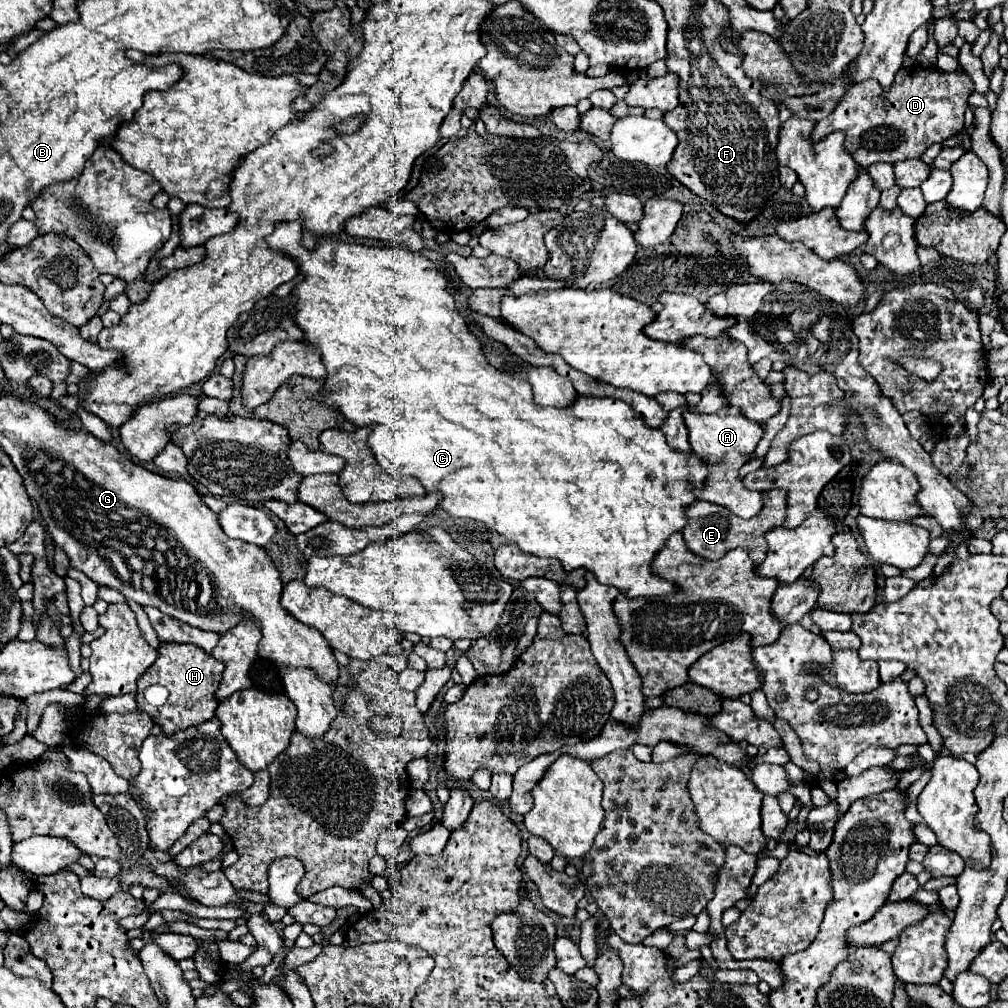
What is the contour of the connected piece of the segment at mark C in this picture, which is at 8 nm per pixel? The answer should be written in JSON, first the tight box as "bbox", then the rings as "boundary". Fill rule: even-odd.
{"bbox":[267,220,709,600],"boundary":[[[301,220],[295,222],[279,222],[275,226],[275,232],[267,236],[267,244],[273,250],[281,250],[287,256],[293,256],[299,264],[299,270],[305,274],[305,280],[295,286],[293,294],[299,298],[297,302],[297,314],[295,322],[305,330],[305,340],[309,344],[315,344],[321,350],[323,364],[327,368],[325,378],[325,396],[321,398],[325,404],[335,406],[339,412],[345,414],[349,422],[355,426],[371,426],[377,424],[370,434],[367,442],[377,462],[391,474],[407,474],[415,476],[427,492],[439,490],[443,494],[443,500],[439,506],[449,512],[451,516],[461,518],[473,518],[483,522],[487,528],[503,534],[507,540],[515,542],[523,552],[541,556],[541,558],[557,558],[563,564],[565,572],[573,572],[577,568],[587,568],[595,574],[595,578],[601,584],[615,586],[621,590],[629,600],[633,598],[649,598],[649,596],[669,596],[677,590],[673,582],[667,582],[653,574],[651,562],[653,558],[665,548],[665,542],[671,534],[681,532],[687,524],[685,510],[697,502],[693,488],[701,488],[705,484],[705,478],[709,476],[707,464],[693,452],[681,452],[667,444],[665,434],[659,428],[645,426],[637,414],[633,414],[633,408],[627,406],[623,400],[615,398],[599,398],[599,396],[587,396],[577,394],[575,402],[565,408],[543,408],[533,402],[533,390],[525,380],[511,378],[505,372],[499,372],[493,368],[483,352],[479,340],[471,334],[467,322],[455,308],[453,296],[447,292],[447,280],[437,270],[437,266],[423,258],[419,252],[405,252],[397,248],[369,248],[359,244],[345,244],[331,238],[319,238],[315,250],[307,250],[301,246]]]}

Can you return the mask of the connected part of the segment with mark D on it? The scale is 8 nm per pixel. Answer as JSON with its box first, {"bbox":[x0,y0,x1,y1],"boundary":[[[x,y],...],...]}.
{"bbox":[813,64,975,168],"boundary":[[[913,64],[895,74],[893,86],[883,92],[873,80],[851,84],[845,98],[823,120],[817,122],[813,138],[821,140],[833,130],[843,130],[849,142],[857,148],[851,150],[859,166],[867,168],[873,162],[895,164],[909,158],[919,158],[931,144],[957,136],[965,128],[967,98],[975,90],[973,80],[963,66],[955,72],[943,72],[935,66],[925,68]]]}

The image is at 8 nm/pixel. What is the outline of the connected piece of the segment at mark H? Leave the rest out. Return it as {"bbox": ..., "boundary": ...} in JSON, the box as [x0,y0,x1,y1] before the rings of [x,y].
{"bbox":[137,642,225,734],"boundary":[[[161,642],[159,658],[137,680],[137,704],[163,728],[165,734],[175,734],[177,730],[207,722],[215,716],[215,708],[219,704],[215,692],[221,682],[223,666],[225,664],[221,660],[193,644]]]}

